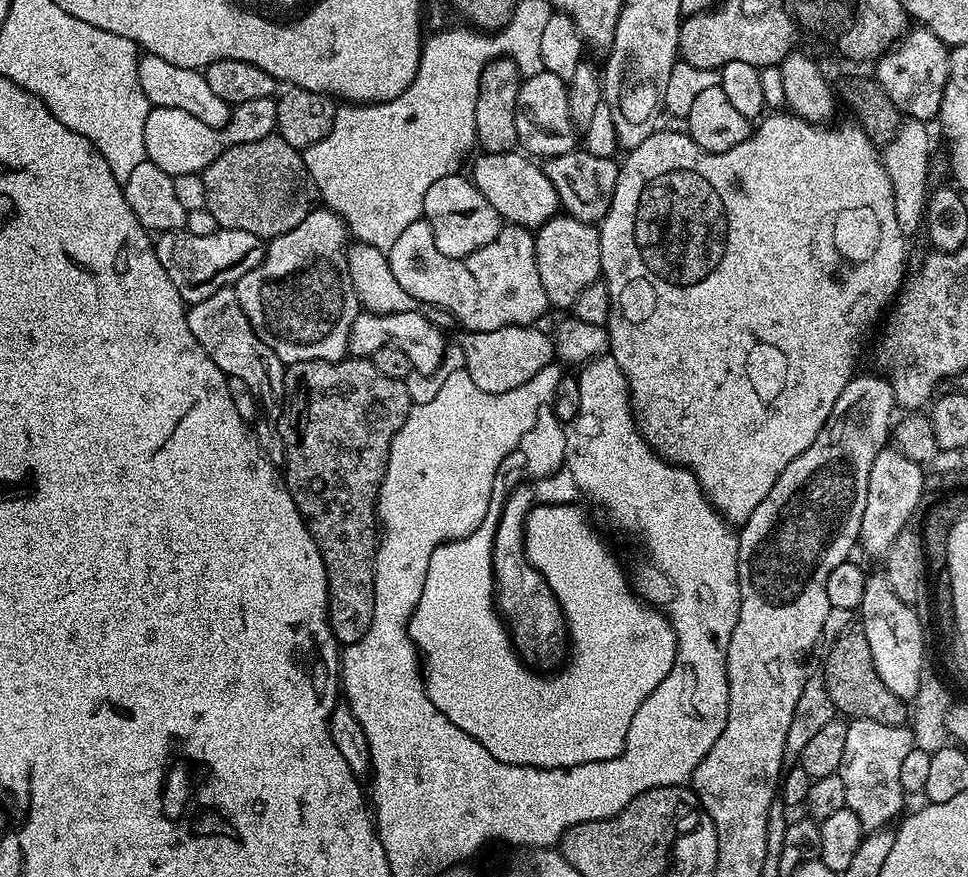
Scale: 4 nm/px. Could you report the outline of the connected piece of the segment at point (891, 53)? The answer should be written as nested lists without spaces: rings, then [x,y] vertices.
[[[913,27],[903,40],[875,61],[874,79],[878,86],[882,86],[882,90],[886,90],[886,98],[890,98],[890,102],[894,102],[894,106],[898,106],[905,117],[935,121],[940,115],[942,94],[946,88],[949,51],[949,45],[943,44],[930,29]]]

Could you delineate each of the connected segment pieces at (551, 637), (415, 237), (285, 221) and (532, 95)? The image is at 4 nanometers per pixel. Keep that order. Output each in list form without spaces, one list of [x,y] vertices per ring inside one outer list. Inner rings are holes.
[[[499,518],[493,519],[490,526],[498,526],[496,534],[500,539],[498,539],[498,547],[496,547],[496,576],[498,576],[498,580],[496,580],[494,592],[490,596],[488,612],[494,612],[494,618],[496,618],[498,626],[502,628],[502,634],[508,642],[512,656],[530,676],[540,678],[540,680],[558,680],[558,676],[562,676],[574,660],[576,642],[574,642],[572,634],[562,626],[558,606],[542,580],[542,568],[538,564],[534,564],[526,552],[528,542],[526,542],[526,538],[522,538],[524,528],[516,528],[516,520],[499,520]]]
[[[421,218],[410,222],[410,226],[406,226],[406,230],[402,230],[402,234],[398,234],[398,239],[394,242],[394,246],[386,249],[390,270],[393,271],[394,278],[398,280],[398,285],[403,290],[413,296],[413,298],[421,305],[429,304],[432,308],[441,308],[444,312],[449,312],[458,323],[461,329],[470,332],[485,332],[486,330],[498,330],[502,326],[510,326],[511,324],[535,325],[536,320],[540,320],[544,316],[544,311],[549,311],[550,305],[546,298],[546,290],[542,290],[542,278],[538,278],[538,262],[536,261],[536,237],[531,231],[517,224],[505,223],[501,227],[498,238],[494,238],[494,242],[490,242],[486,246],[482,246],[482,250],[474,250],[474,254],[463,256],[462,258],[450,258],[446,254],[442,254],[442,250],[438,250],[438,246],[434,246],[434,234],[430,230],[427,220]]]
[[[278,134],[267,136],[258,142],[242,142],[230,146],[225,152],[218,154],[214,162],[210,162],[210,166],[202,174],[202,180],[208,191],[206,207],[210,214],[214,214],[217,226],[230,230],[246,230],[246,234],[259,236],[265,242],[294,230],[294,226],[298,226],[298,222],[302,222],[302,218],[306,218],[310,211],[310,181],[303,155]]]
[[[545,71],[523,77],[516,99],[514,126],[518,129],[516,143],[529,157],[547,158],[573,151],[578,144],[578,130],[570,118],[567,83],[558,74]]]

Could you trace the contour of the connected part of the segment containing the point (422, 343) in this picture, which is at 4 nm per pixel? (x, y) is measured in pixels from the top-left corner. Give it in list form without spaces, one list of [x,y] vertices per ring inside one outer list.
[[[361,310],[354,318],[354,326],[350,326],[348,356],[370,358],[374,350],[382,350],[382,346],[394,346],[402,350],[406,358],[410,358],[414,372],[431,374],[437,371],[444,360],[444,336],[421,312],[372,313]]]

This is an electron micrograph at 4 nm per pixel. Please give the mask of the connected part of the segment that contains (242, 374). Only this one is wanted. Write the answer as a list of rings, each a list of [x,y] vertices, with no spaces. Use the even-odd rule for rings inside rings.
[[[235,287],[223,288],[210,298],[202,298],[202,302],[191,305],[187,309],[190,334],[198,338],[202,350],[212,359],[225,376],[242,378],[246,386],[250,386],[253,396],[256,398],[259,411],[263,419],[255,425],[256,441],[262,450],[262,454],[271,464],[277,466],[284,463],[284,443],[280,437],[280,409],[284,402],[284,370],[286,365],[254,334],[246,314],[242,314],[242,306],[236,297]],[[264,416],[268,420],[264,420]],[[264,420],[264,421],[263,421]]]

